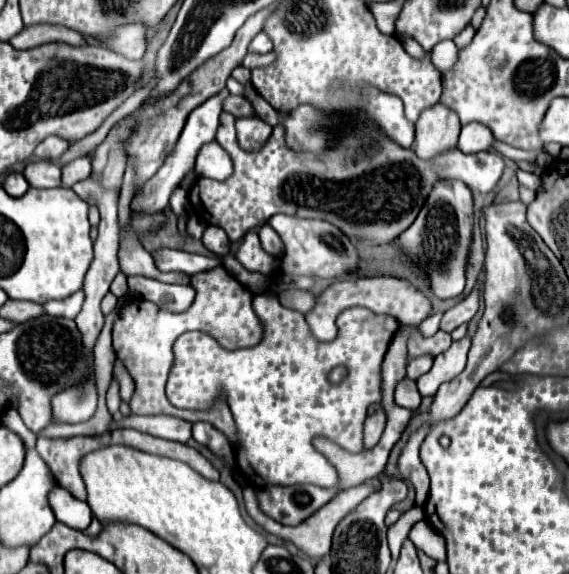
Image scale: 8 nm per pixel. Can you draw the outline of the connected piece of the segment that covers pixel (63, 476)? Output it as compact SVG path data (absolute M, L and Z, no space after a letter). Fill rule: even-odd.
M68 437L68 439L46 439L36 441L36 451L50 467L54 479L60 487L68 489L76 499L86 501L86 487L80 479L78 463L80 457L94 451L94 441L90 437Z

